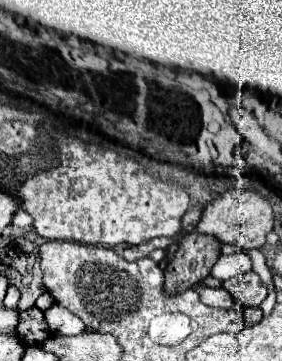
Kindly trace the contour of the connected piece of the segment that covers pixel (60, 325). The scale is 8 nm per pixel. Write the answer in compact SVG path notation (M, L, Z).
M58 304L50 306L50 308L44 312L44 316L46 316L46 322L48 322L50 332L54 332L54 334L74 336L74 334L80 334L80 332L86 330L84 322L82 322L78 316L70 314L66 308L60 308Z

